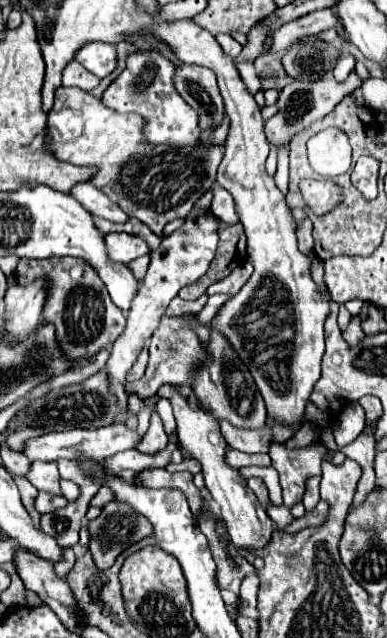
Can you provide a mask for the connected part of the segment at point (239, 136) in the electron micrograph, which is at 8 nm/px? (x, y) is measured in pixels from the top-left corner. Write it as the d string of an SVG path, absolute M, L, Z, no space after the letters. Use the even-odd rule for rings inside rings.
M192 19L176 23L160 21L160 31L152 33L168 43L170 49L178 53L180 61L208 67L218 77L226 113L232 123L216 181L234 197L236 213L240 215L248 237L248 261L254 265L254 273L246 285L218 309L210 327L226 337L252 373L268 409L266 423L270 427L280 423L298 431L304 405L320 377L328 299L310 279L312 259L298 251L294 235L296 225L290 209L286 207L284 195L274 185L274 179L264 171L268 141L262 129L264 119L260 117L260 107L242 83L234 61L222 53L214 35L198 27Z

